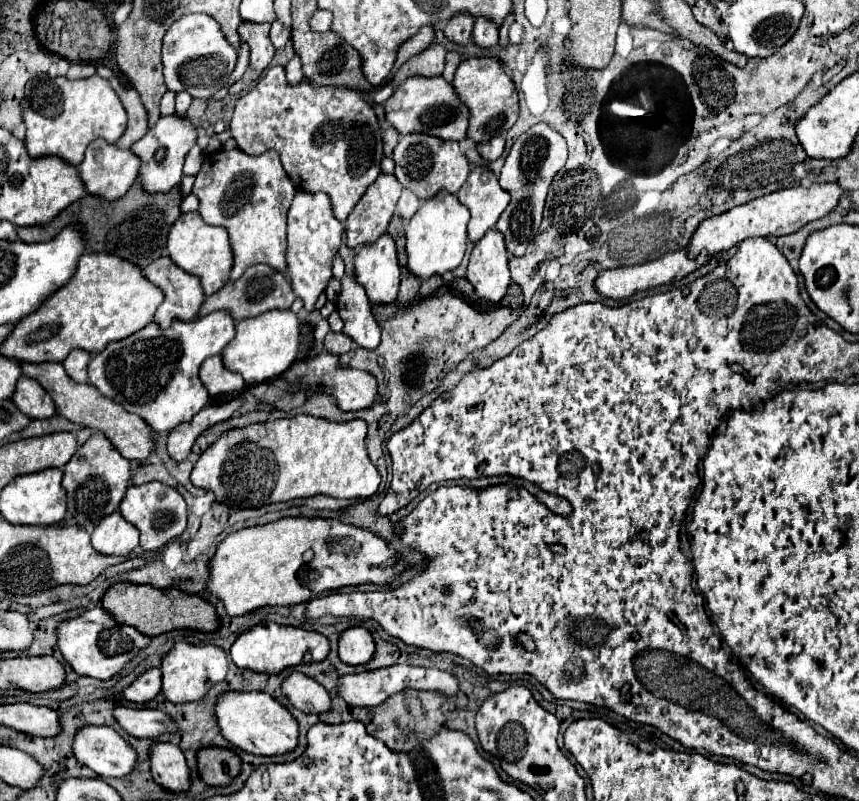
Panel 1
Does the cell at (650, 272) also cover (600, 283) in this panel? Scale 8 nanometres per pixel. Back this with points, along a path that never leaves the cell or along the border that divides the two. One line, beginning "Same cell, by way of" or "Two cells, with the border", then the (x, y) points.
Same cell, by way of (625, 277)

